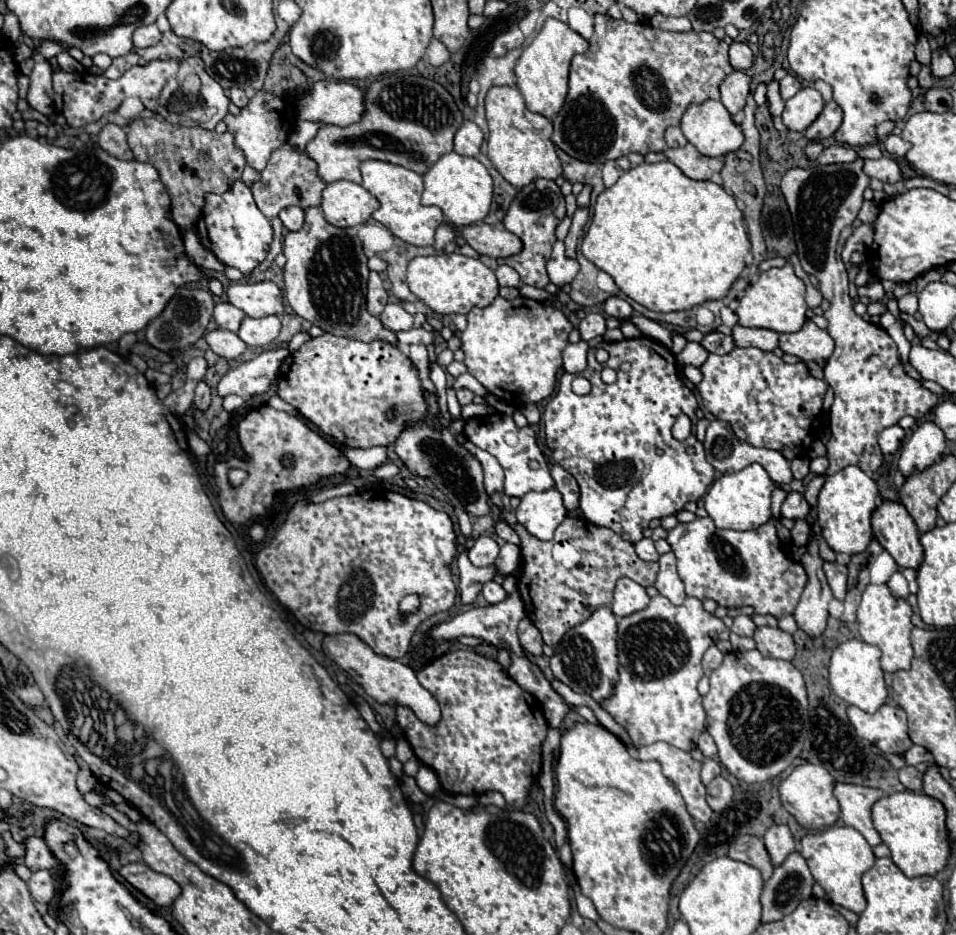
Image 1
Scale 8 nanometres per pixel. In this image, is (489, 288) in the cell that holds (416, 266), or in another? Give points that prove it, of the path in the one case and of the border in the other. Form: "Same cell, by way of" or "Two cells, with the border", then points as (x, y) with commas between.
Same cell, by way of (419, 263), (444, 276), (463, 277)

